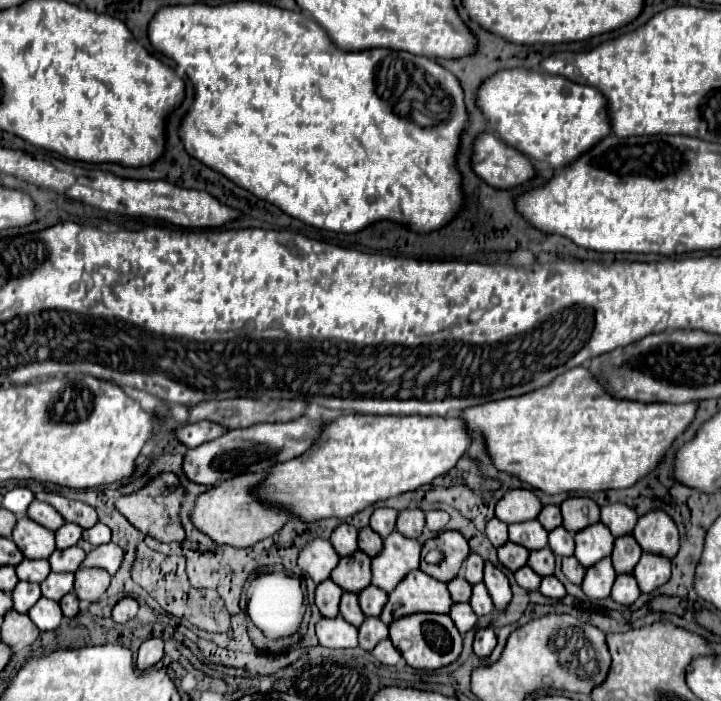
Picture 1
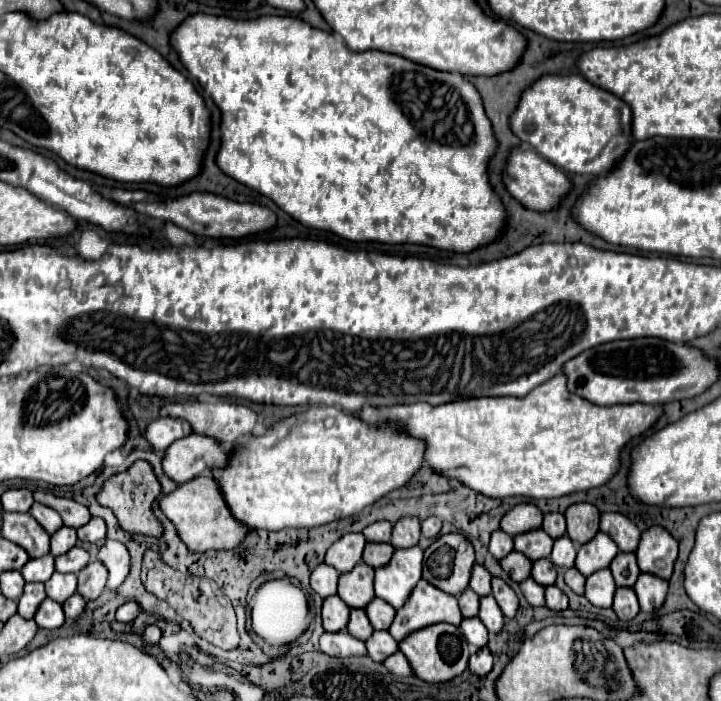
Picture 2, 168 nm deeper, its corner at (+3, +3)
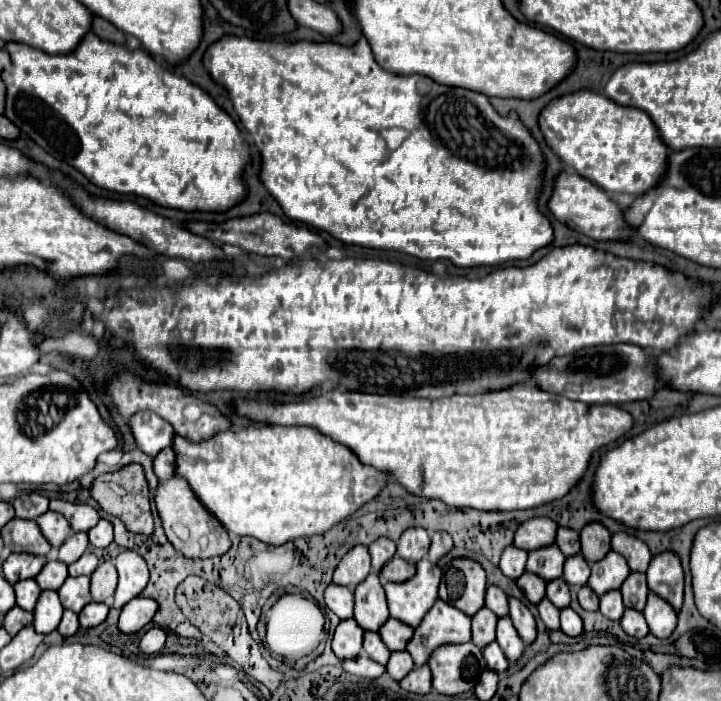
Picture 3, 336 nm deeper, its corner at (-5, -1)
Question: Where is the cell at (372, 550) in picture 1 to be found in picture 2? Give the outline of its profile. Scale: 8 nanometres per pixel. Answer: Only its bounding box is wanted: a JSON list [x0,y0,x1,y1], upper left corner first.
[363,543,393,567]

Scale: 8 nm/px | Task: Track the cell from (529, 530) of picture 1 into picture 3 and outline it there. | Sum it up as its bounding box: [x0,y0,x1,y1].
[527,545,565,581]

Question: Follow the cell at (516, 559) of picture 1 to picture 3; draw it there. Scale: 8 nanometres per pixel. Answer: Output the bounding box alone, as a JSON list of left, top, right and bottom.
[517,573,547,605]

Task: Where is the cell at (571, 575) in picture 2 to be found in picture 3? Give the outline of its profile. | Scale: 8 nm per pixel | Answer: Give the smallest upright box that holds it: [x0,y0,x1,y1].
[579,585,599,611]

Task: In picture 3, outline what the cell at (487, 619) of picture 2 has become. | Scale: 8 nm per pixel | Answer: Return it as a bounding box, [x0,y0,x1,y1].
[497,617,525,663]

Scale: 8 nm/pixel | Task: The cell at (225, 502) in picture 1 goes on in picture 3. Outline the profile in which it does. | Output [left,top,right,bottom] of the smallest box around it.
[155,475,231,559]

